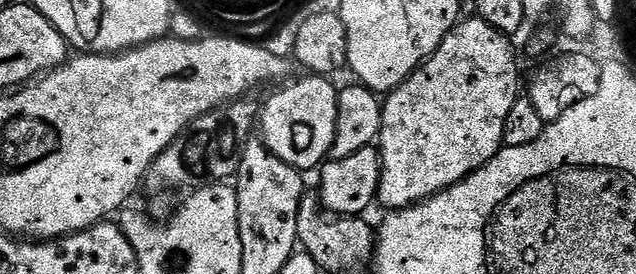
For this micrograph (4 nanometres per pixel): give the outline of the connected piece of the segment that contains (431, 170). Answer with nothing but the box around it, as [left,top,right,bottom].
[377,18,521,209]

